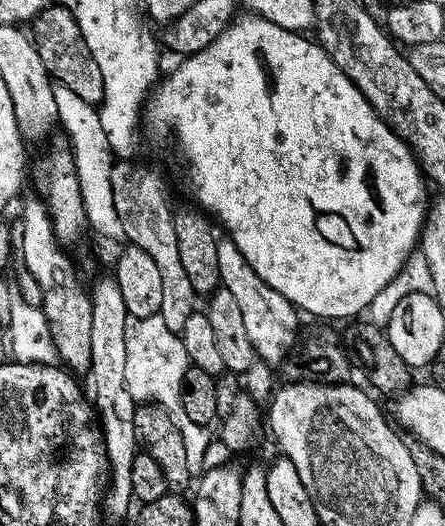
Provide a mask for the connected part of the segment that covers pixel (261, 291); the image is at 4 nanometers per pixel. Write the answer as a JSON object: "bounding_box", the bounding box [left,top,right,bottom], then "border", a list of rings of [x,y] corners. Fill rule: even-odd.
{"bounding_box":[217,240,299,366],"border":[[[218,240],[217,254],[219,255],[221,285],[227,291],[231,291],[231,295],[235,295],[235,299],[239,303],[240,311],[243,314],[243,324],[247,335],[251,338],[253,350],[266,365],[280,366],[299,341],[299,333],[297,337],[298,310],[286,297],[279,295],[279,291],[267,287],[263,283],[263,279],[259,279],[259,275],[255,275],[251,263],[247,263],[247,259],[243,259],[243,251],[239,251],[239,247],[235,247],[233,241]]]}

